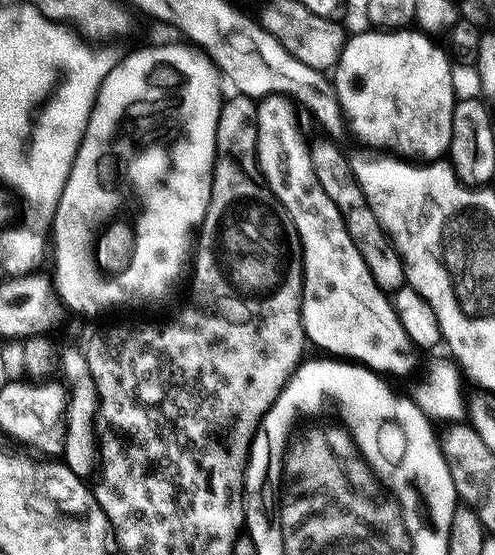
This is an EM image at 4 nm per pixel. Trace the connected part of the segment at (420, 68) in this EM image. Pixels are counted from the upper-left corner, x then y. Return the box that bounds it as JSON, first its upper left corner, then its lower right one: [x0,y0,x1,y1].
[332,30,456,162]

